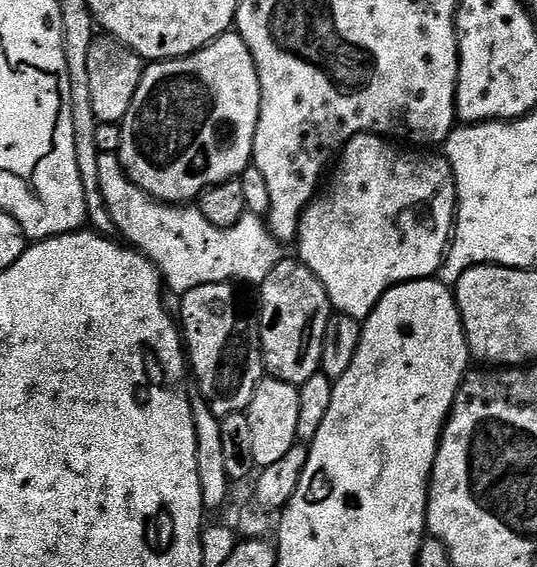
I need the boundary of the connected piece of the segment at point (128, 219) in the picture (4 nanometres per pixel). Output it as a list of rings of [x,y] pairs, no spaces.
[[[101,152],[98,158],[98,179],[102,181],[102,198],[106,198],[106,210],[110,210],[110,218],[114,218],[116,232],[124,235],[123,239],[131,247],[155,264],[169,293],[183,294],[194,290],[194,286],[226,284],[237,282],[236,280],[245,280],[248,284],[259,286],[264,283],[270,270],[274,270],[274,266],[281,262],[282,245],[274,239],[267,223],[259,216],[243,216],[229,228],[213,226],[212,223],[206,222],[206,218],[202,218],[199,207],[166,204],[139,188],[128,177],[126,170],[120,165],[119,155],[115,152]]]

